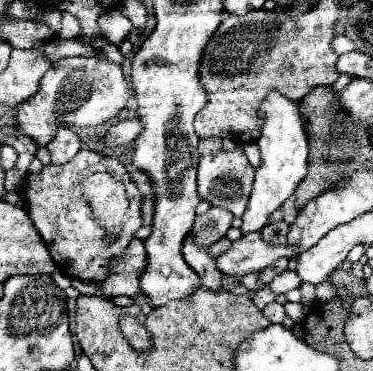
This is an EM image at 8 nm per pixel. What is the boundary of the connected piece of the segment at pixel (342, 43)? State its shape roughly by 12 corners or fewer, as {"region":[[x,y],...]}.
{"region":[[337,35],[335,53],[347,53],[355,49],[355,43],[347,35]]}

